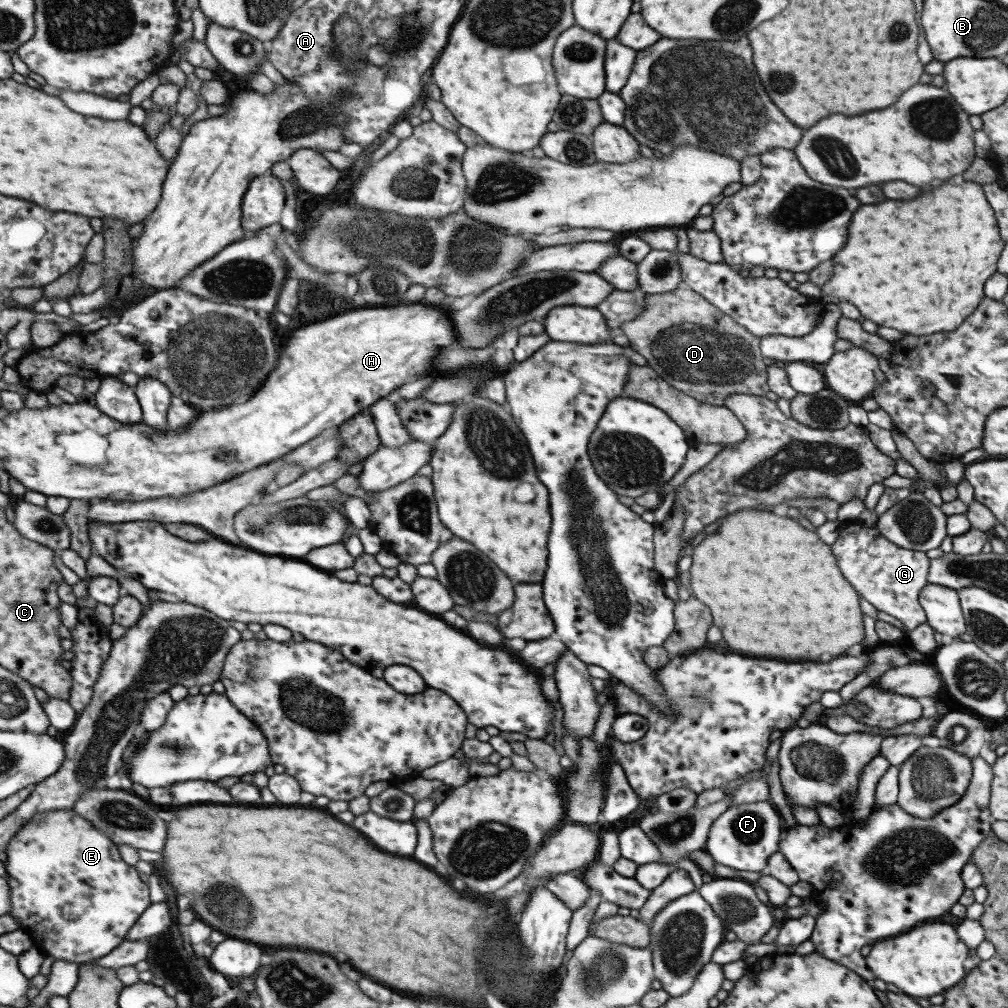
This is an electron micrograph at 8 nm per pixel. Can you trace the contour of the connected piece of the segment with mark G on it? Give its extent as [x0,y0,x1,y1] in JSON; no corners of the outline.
[831,521,928,632]

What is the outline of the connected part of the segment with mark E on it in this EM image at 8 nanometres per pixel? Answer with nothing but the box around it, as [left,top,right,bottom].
[4,810,150,964]

